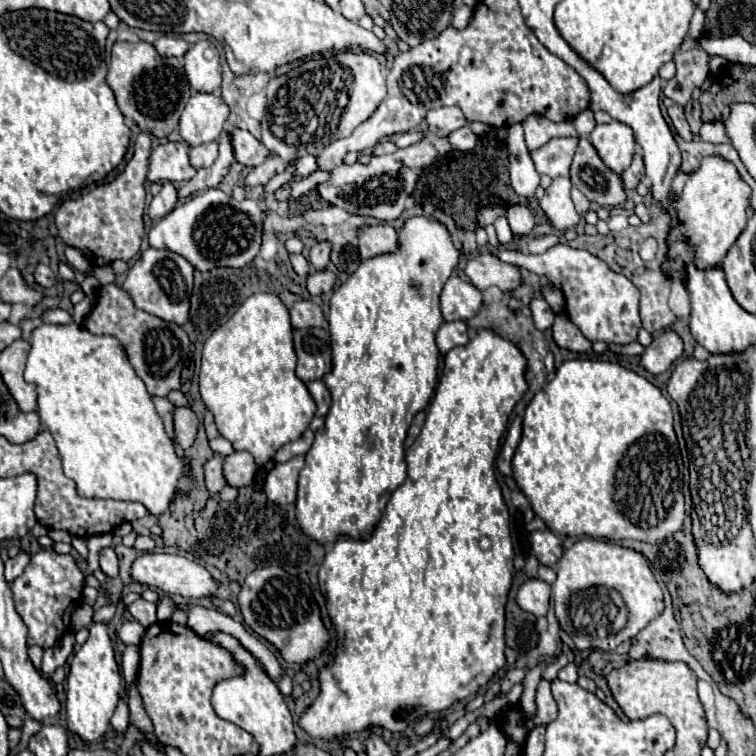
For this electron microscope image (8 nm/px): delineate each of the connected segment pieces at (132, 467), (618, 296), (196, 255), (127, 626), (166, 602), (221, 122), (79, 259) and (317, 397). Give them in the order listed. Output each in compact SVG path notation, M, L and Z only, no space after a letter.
M69 322L41 324L31 332L29 342L31 352L27 358L25 380L35 384L41 424L55 438L65 476L75 480L81 496L143 502L153 516L159 516L169 508L175 492L193 486L193 478L185 472L187 462L177 456L175 442L165 434L163 422L155 412L143 380L139 380L131 368L127 354L115 336L95 336L87 332L87 328Z
M557 244L545 254L521 254L517 250L495 250L495 256L503 262L511 262L519 268L527 268L539 276L547 276L555 286L561 286L565 294L565 312L567 318L583 332L589 342L615 342L631 344L637 340L637 330L641 328L639 320L639 290L623 274L613 272L603 260L585 250L575 250L569 244Z
M209 188L203 194L187 198L181 206L175 206L167 216L157 220L149 232L149 244L153 248L165 248L181 254L193 268L205 272L217 266L243 268L261 248L261 224L263 212L251 198L237 202L219 188Z
M137 620L125 622L121 626L121 630L119 630L119 638L121 638L123 644L135 644L135 646L139 646L143 636L145 636L145 628Z
M161 598L161 604L157 606L157 618L159 618L159 622L165 622L165 620L169 620L171 618L171 614L173 614L173 600L169 600L169 598Z
M191 94L185 110L179 118L179 134L185 144L199 146L205 142L217 142L227 126L229 106L219 94Z
M66 246L64 253L71 267L76 268L76 270L83 274L87 274L87 270L89 270L91 263L85 258L85 255L80 250L71 246Z
M313 380L313 382L307 382L305 386L317 404L317 416L325 416L331 406L331 394L327 386L323 384L323 380Z

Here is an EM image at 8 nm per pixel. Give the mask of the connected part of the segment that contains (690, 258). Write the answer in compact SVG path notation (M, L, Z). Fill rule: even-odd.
M709 156L701 162L701 168L695 170L683 192L677 198L677 226L669 230L667 236L667 256L661 264L661 270L667 278L679 278L687 282L685 266L693 262L697 268L713 268L723 262L723 256L743 232L747 222L751 188L741 180L735 166L719 156Z

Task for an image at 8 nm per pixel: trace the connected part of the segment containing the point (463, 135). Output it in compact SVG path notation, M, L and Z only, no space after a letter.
M465 124L463 128L459 128L459 130L451 132L451 134L447 134L447 140L449 140L451 148L453 148L453 150L461 150L461 152L471 150L471 148L478 143L479 139L478 136L475 136L475 134L471 132L469 124Z

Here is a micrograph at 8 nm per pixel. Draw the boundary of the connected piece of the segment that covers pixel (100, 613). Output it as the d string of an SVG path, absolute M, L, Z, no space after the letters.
M117 603L104 606L94 613L93 623L103 622L107 624L114 616L117 608Z

